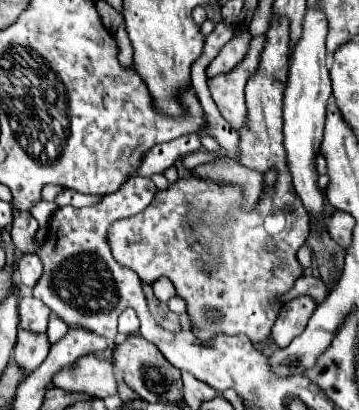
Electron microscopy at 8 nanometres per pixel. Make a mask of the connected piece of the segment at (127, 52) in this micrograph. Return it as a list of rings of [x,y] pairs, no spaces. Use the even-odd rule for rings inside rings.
[[[124,22],[119,26],[119,32],[115,32],[115,38],[117,36],[119,36],[119,40],[117,40],[117,44],[119,44],[119,60],[123,62],[123,66],[129,66],[133,62],[133,46],[131,46],[131,40],[127,36]]]

